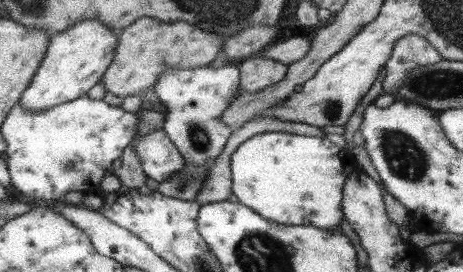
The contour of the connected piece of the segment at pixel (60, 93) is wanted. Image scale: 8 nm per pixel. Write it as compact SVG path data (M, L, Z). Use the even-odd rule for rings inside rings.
M81 20L79 24L67 28L63 32L57 32L50 38L45 56L35 71L35 76L31 79L29 86L23 91L20 98L20 105L27 110L33 112L41 112L48 108L53 108L64 102L71 102L83 95L87 94L90 88L93 88L100 82L101 77L105 74L107 67L113 60L116 44L118 43L119 34L111 32L109 28L105 28L101 22L97 20Z

